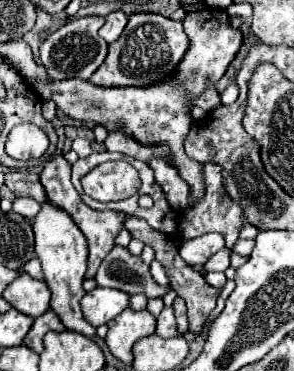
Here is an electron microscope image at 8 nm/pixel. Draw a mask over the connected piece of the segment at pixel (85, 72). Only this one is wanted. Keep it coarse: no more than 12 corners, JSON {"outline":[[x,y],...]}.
{"outline":[[103,17],[67,21],[39,47],[47,71],[91,77],[107,57]]}

